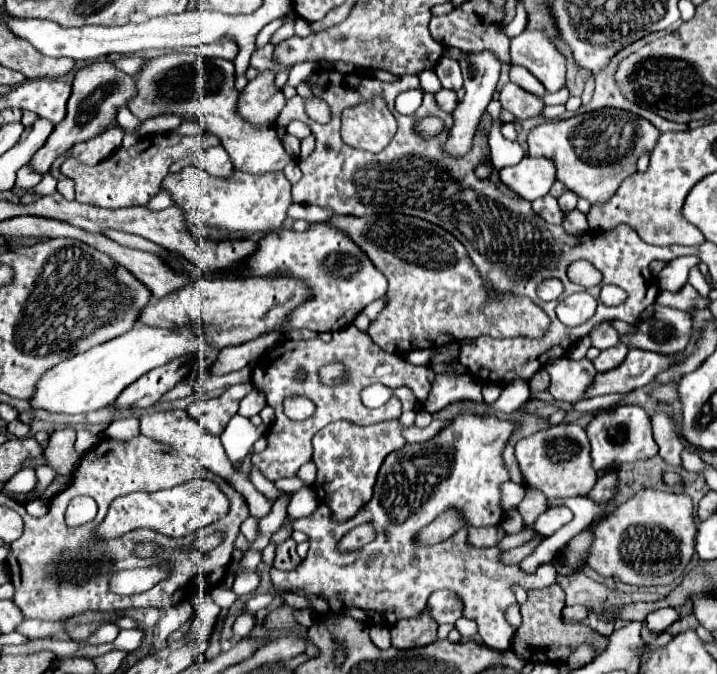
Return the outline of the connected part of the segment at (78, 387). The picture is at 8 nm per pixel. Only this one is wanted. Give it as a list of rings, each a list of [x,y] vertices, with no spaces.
[[[135,326],[131,332],[117,336],[115,340],[107,340],[99,346],[89,348],[73,358],[63,360],[55,368],[49,368],[35,392],[29,398],[31,408],[47,410],[55,414],[83,414],[97,408],[105,408],[107,404],[115,402],[115,398],[137,378],[145,372],[167,364],[173,358],[193,354],[199,360],[201,368],[208,368],[215,362],[219,350],[209,346],[201,340],[199,326],[185,326],[179,330],[163,330],[163,328],[149,328],[149,326]]]

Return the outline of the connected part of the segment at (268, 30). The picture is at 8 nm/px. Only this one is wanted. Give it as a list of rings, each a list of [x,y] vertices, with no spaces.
[[[273,20],[271,24],[267,24],[260,33],[256,37],[256,49],[259,49],[265,46],[267,43],[270,42],[270,38],[273,35],[273,32],[279,28],[279,24],[281,24],[281,20]]]

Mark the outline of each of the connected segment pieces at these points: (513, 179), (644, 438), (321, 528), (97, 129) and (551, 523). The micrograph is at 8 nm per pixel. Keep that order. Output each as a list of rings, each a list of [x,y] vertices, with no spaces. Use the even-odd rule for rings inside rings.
[[[525,156],[519,164],[499,170],[499,180],[505,188],[523,200],[537,200],[549,192],[555,182],[555,164],[549,158]]]
[[[621,404],[615,412],[599,412],[587,426],[587,436],[591,442],[591,464],[597,472],[607,472],[627,462],[649,460],[657,456],[657,444],[651,432],[651,418],[641,406]]]
[[[463,414],[433,440],[425,444],[407,444],[407,448],[391,452],[379,470],[371,502],[367,502],[357,516],[345,524],[333,524],[329,520],[329,508],[319,504],[313,514],[293,522],[295,530],[309,536],[311,548],[299,568],[291,572],[271,568],[275,592],[291,592],[307,598],[307,610],[315,614],[331,616],[337,612],[335,608],[341,606],[367,626],[395,626],[403,618],[419,616],[431,592],[447,588],[461,596],[465,606],[463,616],[477,622],[481,642],[489,648],[509,650],[515,630],[507,624],[503,612],[507,612],[511,604],[517,604],[509,584],[515,582],[531,590],[551,586],[557,580],[557,570],[551,562],[527,574],[519,564],[505,564],[501,560],[503,552],[497,546],[475,548],[469,544],[467,528],[489,526],[503,520],[499,486],[509,480],[509,474],[503,468],[501,452],[513,428],[511,422],[493,416],[481,418]],[[449,508],[461,512],[467,526],[439,544],[419,544],[417,536],[421,528]],[[363,522],[373,522],[377,538],[355,552],[337,552],[337,540]]]
[[[103,60],[103,62],[93,62],[93,64],[77,70],[71,88],[73,90],[71,90],[71,98],[67,102],[67,116],[65,116],[63,124],[55,126],[55,130],[51,132],[47,142],[35,152],[35,156],[29,162],[31,168],[35,168],[35,172],[39,172],[41,176],[49,172],[51,164],[55,162],[55,158],[61,152],[67,152],[77,142],[85,142],[85,140],[91,140],[91,138],[103,134],[113,124],[117,110],[121,106],[127,106],[135,98],[135,76],[125,74],[125,72],[117,70],[113,62]]]
[[[557,506],[557,508],[549,508],[545,510],[537,522],[535,522],[535,530],[543,536],[553,536],[563,524],[567,524],[573,518],[573,512],[565,506]]]

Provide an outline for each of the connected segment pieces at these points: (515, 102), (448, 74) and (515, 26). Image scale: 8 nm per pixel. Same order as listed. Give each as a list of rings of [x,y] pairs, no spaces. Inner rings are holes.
[[[505,84],[501,90],[501,104],[519,120],[537,118],[543,114],[545,102],[539,96],[531,96],[531,92],[523,92],[517,84]]]
[[[441,58],[435,66],[435,72],[443,84],[443,88],[449,90],[459,90],[463,86],[463,78],[461,78],[461,68],[457,60],[451,58]]]
[[[517,6],[517,16],[511,24],[503,24],[501,26],[501,32],[507,36],[507,38],[513,38],[513,36],[519,36],[525,28],[525,22],[527,22],[527,16],[525,16],[525,10],[523,6]]]

